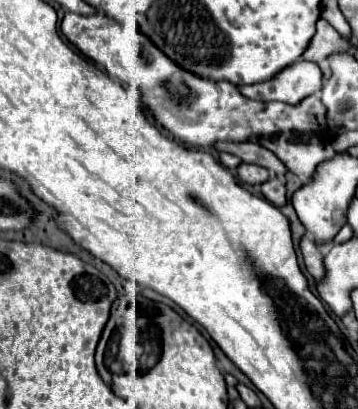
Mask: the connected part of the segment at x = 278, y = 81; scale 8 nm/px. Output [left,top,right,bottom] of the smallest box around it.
[239,58,321,104]

